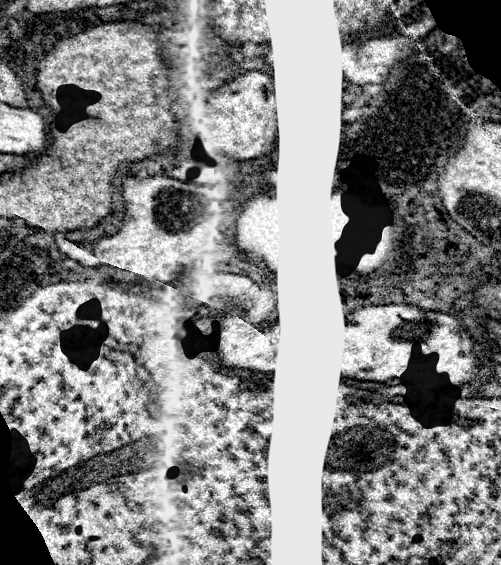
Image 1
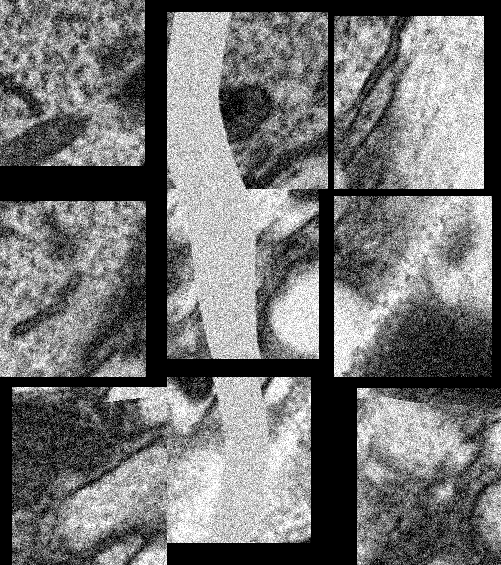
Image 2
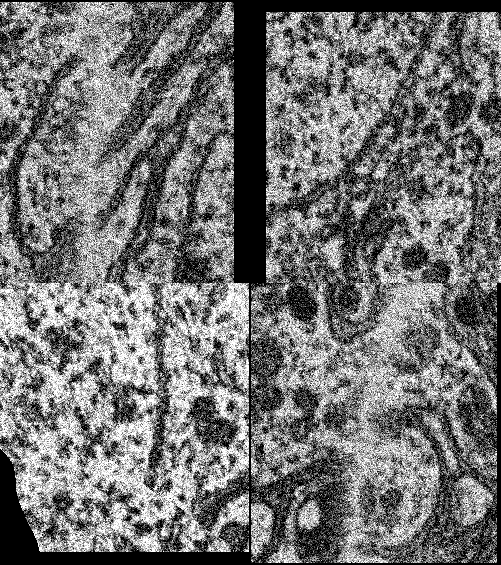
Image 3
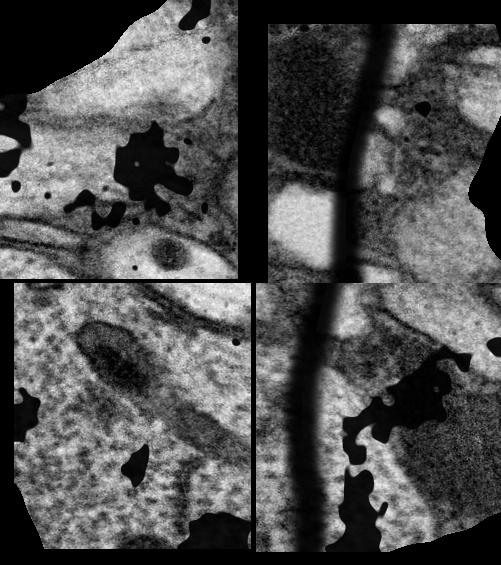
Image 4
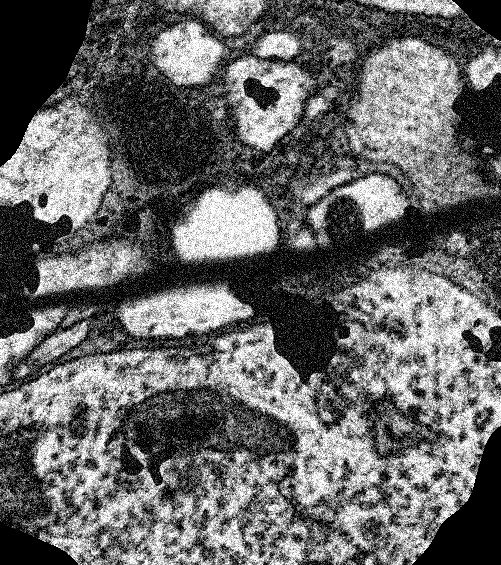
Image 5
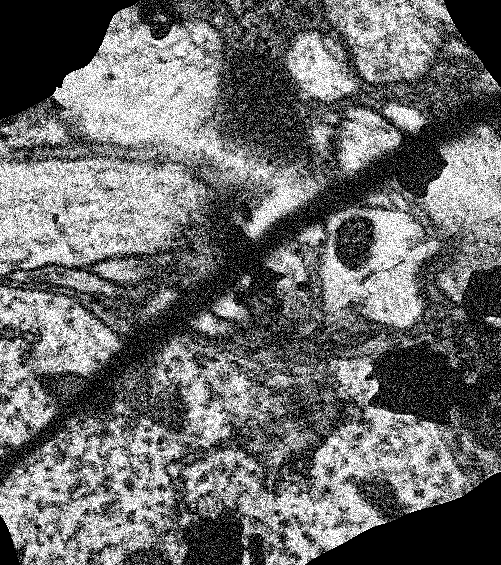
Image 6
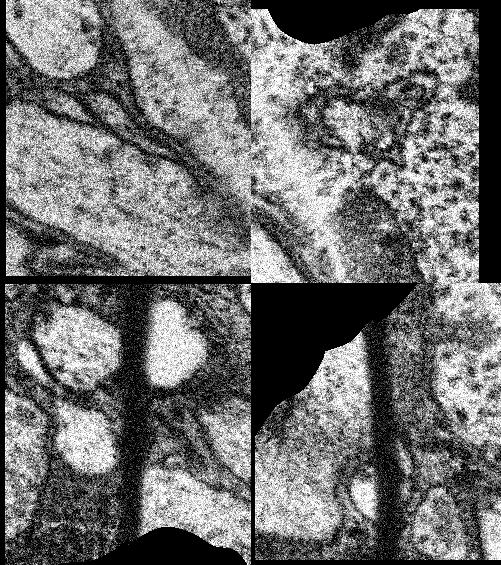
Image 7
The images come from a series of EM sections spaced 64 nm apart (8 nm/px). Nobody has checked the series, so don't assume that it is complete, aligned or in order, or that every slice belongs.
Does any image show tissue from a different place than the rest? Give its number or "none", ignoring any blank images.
3

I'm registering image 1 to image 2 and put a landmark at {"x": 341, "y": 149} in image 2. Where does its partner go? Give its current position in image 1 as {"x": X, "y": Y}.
{"x": 470, "y": 368}

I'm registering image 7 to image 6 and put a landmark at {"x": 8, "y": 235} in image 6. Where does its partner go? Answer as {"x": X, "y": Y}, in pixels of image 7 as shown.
{"x": 165, "y": 201}

